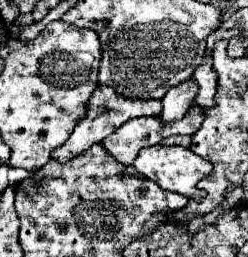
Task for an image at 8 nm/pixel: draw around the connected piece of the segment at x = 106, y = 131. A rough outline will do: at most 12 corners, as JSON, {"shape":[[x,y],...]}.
{"shape":[[99,86],[59,162],[103,142],[127,120],[159,116],[161,100],[131,100]]}

